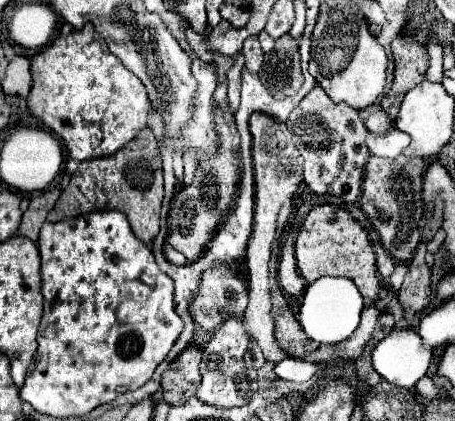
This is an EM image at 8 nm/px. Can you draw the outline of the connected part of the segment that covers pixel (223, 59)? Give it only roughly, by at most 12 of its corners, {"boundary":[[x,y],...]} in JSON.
{"boundary":[[212,52],[218,82],[226,82],[226,72],[234,58]]}

